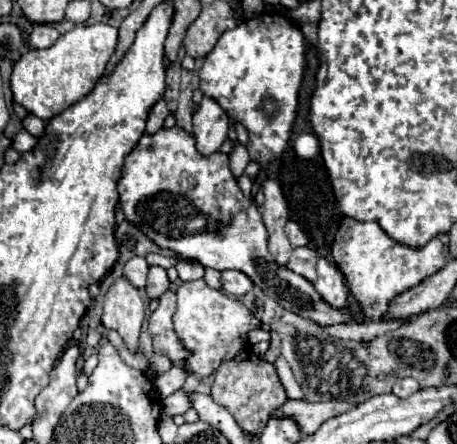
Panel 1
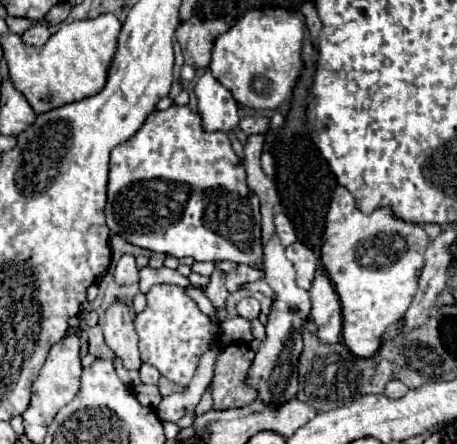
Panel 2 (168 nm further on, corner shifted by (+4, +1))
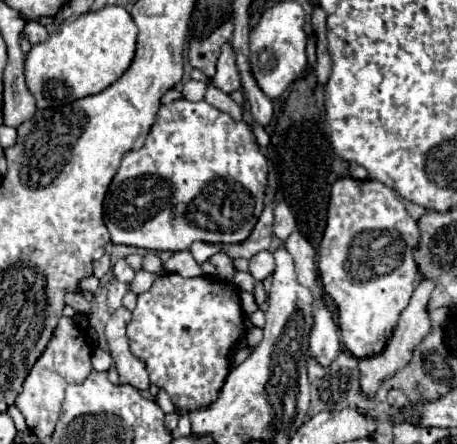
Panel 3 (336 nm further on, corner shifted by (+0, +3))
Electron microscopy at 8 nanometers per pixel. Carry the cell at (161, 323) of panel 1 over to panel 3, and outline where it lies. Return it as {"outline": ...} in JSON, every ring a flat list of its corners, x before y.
{"outline":[[177,273,161,275,149,291,137,297,133,319,127,325,131,351,147,365,151,383,163,387,177,407,189,411,217,399,229,375,229,351,243,337,239,293,231,283,209,277,185,279]]}

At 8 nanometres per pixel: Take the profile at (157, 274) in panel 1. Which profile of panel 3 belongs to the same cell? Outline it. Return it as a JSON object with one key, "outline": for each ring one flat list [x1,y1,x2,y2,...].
{"outline":[[141,269,141,271,137,271,137,275,135,275,135,279,131,281,131,291,133,293,145,293,151,285,153,285,153,281,157,279,157,277,161,277,161,275,165,275,167,271,163,269,163,271,159,271,159,273,149,273,149,271,145,271,145,269]]}

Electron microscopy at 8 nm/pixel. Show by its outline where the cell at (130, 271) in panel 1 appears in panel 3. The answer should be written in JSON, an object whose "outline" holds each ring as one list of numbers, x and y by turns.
{"outline":[[119,259,119,261,115,263,115,267,113,267,113,275,115,275,115,279,121,281,121,283,131,283,133,277,135,277,135,271,127,265,125,259]]}

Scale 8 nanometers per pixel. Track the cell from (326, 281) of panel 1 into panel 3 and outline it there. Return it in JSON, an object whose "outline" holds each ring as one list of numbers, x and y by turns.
{"outline":[[325,301,319,303,313,317,315,317,315,323,309,337,309,351,323,367,327,367,341,351,339,327]]}

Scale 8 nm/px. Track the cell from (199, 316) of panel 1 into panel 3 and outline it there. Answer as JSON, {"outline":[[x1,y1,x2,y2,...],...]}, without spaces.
{"outline":[[179,251,173,253,171,259,165,263,165,269,169,273,179,273,181,277,201,277,201,267,193,259,191,251]]}

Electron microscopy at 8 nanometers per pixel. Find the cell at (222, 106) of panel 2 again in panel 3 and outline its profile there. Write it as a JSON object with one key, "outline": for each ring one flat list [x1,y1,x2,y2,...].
{"outline":[[227,41,223,45,221,57,217,61,217,73,211,79,211,85,217,87,219,91,227,93,227,95,241,89,241,79,239,79,237,67,235,67,235,53,233,53,233,47,231,47,231,41]]}

